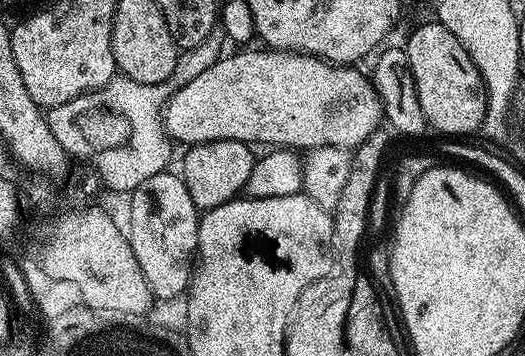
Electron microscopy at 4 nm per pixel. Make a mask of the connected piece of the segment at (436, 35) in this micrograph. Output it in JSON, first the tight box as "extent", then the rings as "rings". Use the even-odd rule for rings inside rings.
{"extent":[405,21,487,137],"rings":[[[432,21],[421,24],[408,37],[405,50],[417,89],[417,101],[421,101],[421,113],[425,113],[428,128],[432,132],[435,130],[443,135],[453,135],[449,137],[461,137],[457,135],[467,135],[470,131],[478,132],[487,112],[487,90],[483,87],[483,78],[477,65],[473,65],[473,57],[465,53],[465,45],[461,45],[461,41],[457,41],[457,37],[453,37],[443,23]]]}

